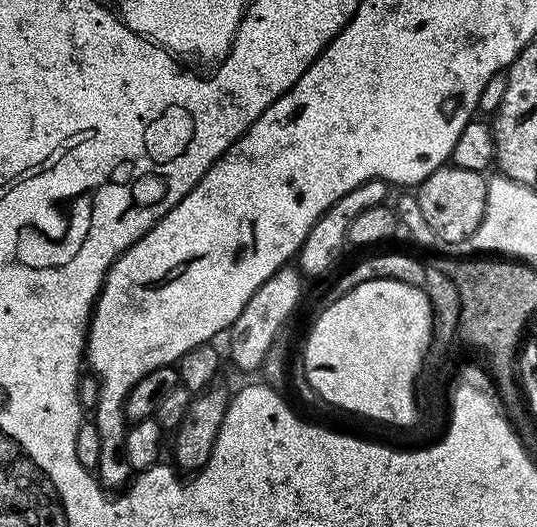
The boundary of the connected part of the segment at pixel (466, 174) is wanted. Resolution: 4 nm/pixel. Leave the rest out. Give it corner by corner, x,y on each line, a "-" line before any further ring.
444,165
429,173
429,177
425,177
425,181
418,184
417,198
421,213
425,221
429,221
429,229
433,229
436,240
466,244
483,220
487,179
477,171

